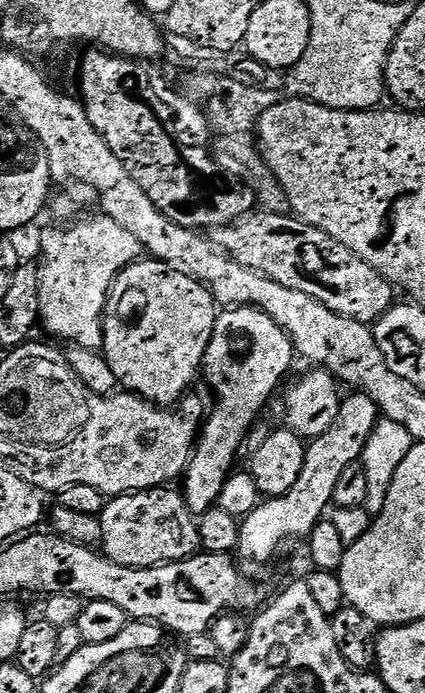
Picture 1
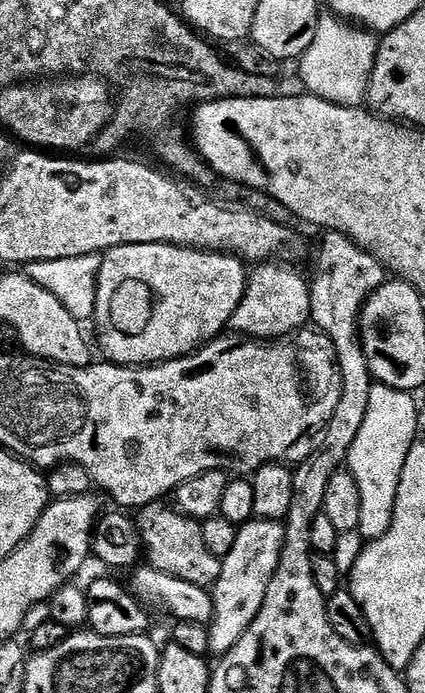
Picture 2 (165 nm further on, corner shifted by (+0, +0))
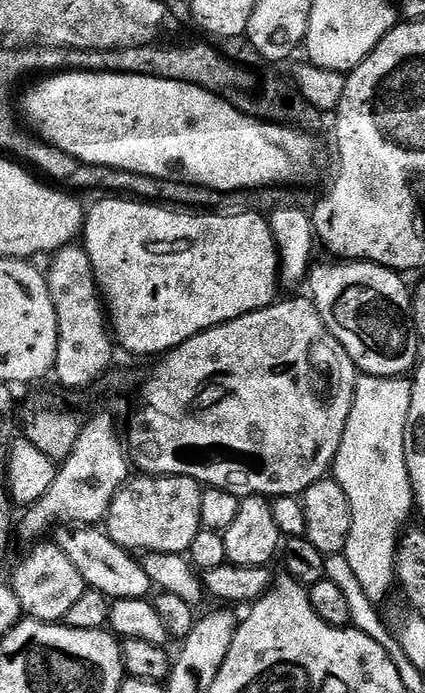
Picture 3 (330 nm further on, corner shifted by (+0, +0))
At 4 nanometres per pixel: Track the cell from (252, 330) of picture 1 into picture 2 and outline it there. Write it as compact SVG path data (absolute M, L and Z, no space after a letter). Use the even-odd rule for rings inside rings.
M260 262L251 269L244 297L234 310L231 327L245 338L263 338L271 342L281 336L291 336L293 332L309 323L312 307L309 281L296 268L284 262Z

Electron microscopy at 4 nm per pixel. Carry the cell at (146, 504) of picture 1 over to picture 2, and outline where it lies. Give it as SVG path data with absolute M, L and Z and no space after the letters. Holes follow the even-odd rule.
M163 503L145 504L135 517L136 529L139 536L152 538L152 552L147 561L151 567L166 572L176 579L196 583L197 586L211 589L220 576L221 557L210 554L206 542L202 542L201 521L192 519L175 507L163 508Z

